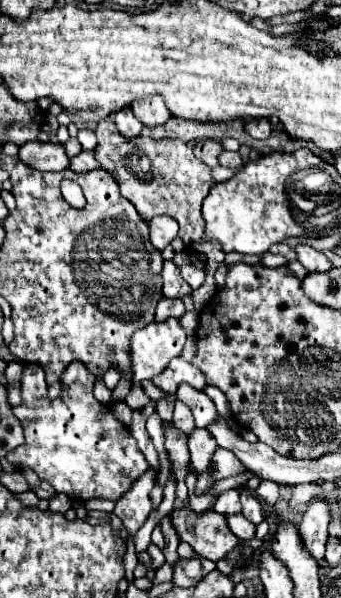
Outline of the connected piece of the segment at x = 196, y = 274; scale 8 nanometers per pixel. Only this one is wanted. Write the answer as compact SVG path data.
M183 265L181 267L181 273L183 273L183 279L193 287L193 289L199 289L203 283L205 283L205 271L203 269L197 269L193 265Z

